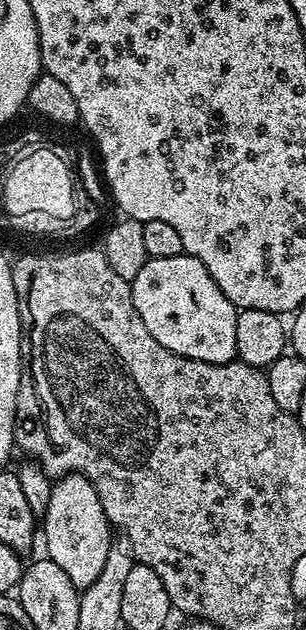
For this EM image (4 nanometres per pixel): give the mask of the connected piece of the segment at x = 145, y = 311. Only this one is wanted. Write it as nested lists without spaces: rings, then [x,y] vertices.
[[[186,254],[173,258],[149,258],[145,266],[137,273],[137,278],[130,280],[133,306],[137,306],[137,314],[141,314],[141,322],[145,322],[145,330],[165,346],[165,350],[173,350],[173,354],[193,358],[210,364],[230,364],[236,359],[237,350],[237,309],[225,294],[213,282],[209,270],[197,262],[197,258]]]

